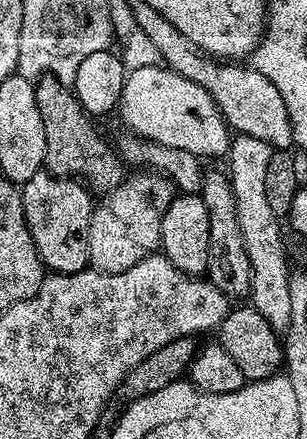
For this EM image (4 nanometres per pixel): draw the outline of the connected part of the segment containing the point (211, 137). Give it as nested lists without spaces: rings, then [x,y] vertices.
[[[163,64],[128,70],[120,97],[119,114],[131,133],[148,142],[166,144],[166,148],[186,148],[186,152],[201,160],[223,159],[232,145],[233,135],[210,92],[194,84],[194,80],[178,76],[178,72],[169,70]]]

